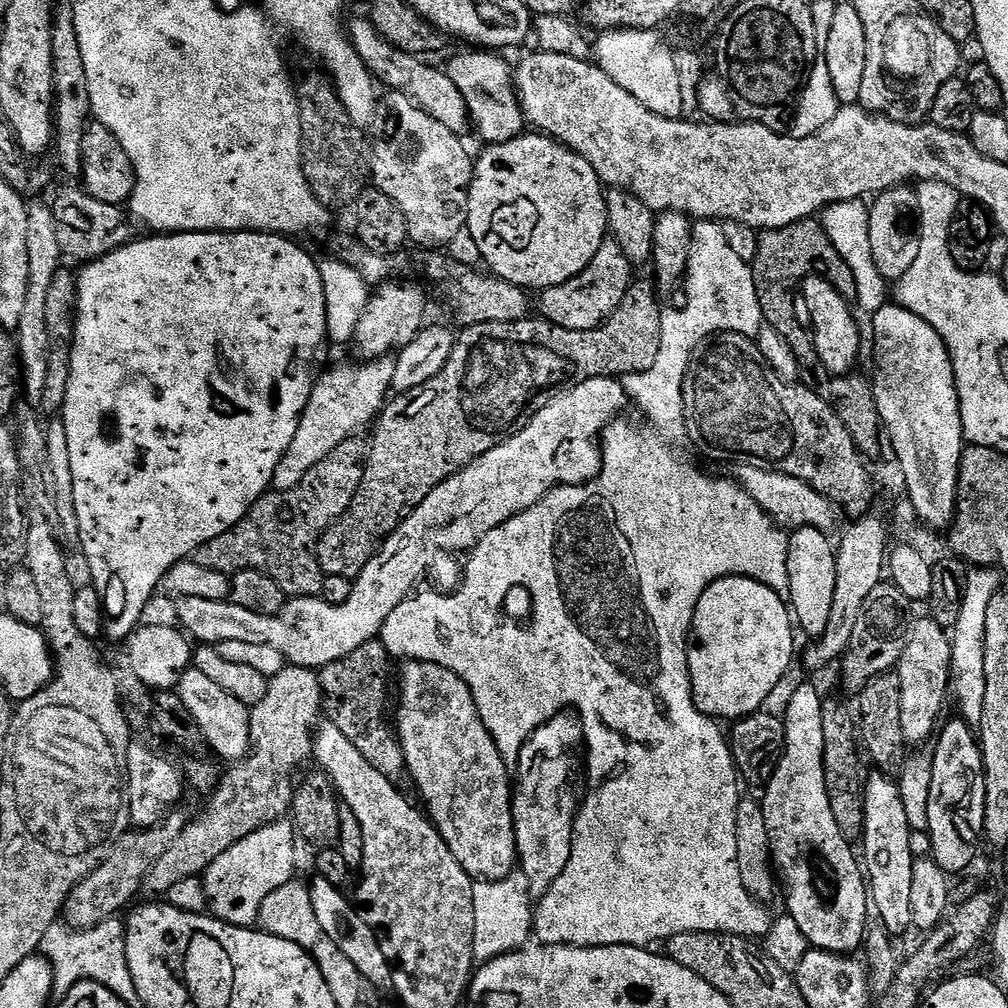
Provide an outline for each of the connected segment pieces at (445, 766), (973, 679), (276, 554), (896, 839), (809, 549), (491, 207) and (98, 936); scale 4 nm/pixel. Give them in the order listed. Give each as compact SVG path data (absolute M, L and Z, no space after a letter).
M409 660L403 665L405 668L398 672L398 680L400 676L400 705L395 705L394 708L394 731L396 733L396 739L399 741L402 754L404 755L404 766L407 775L410 777L412 775L412 780L416 783L416 788L420 791L420 796L424 799L423 807L426 809L426 815L429 820L432 821L432 825L442 834L442 838L446 842L446 846L450 846L450 854L454 854L454 858L458 858L458 866L462 866L462 870L466 870L469 876L475 878L477 881L482 880L498 880L504 879L510 875L518 864L518 853L516 851L516 835L514 834L514 818L512 817L512 794L514 791L513 781L510 779L510 765L504 761L502 754L498 750L498 746L494 742L494 738L490 734L490 730L486 730L486 726L482 722L482 718L478 714L478 706L474 706L474 698L470 694L470 688L466 686L466 682L462 682L462 678L458 678L458 674L454 674L450 670L446 670L442 666L437 664L431 664L430 662L422 662L421 660Z
M972 570L964 581L964 601L960 607L960 617L955 628L951 629L952 641L952 674L950 692L956 696L956 704L960 707L959 715L969 725L979 725L982 718L982 706L986 698L986 670L984 669L984 639L986 638L986 606L990 606L990 598L994 591L992 583L997 573L992 570Z
M353 438L342 442L329 456L322 458L314 470L285 492L269 490L226 534L202 542L191 560L206 570L225 574L249 568L266 574L278 582L285 597L319 596L325 574L316 557L320 535L354 502L354 494L362 482L366 459L365 441Z
M875 774L863 781L862 795L864 797L864 827L862 841L864 840L864 856L862 852L862 868L866 873L866 883L870 893L874 912L880 915L879 923L893 937L899 938L904 931L912 928L912 915L910 914L910 889L914 886L914 862L917 857L912 853L912 839L914 833L910 822L906 818L906 805L902 802L900 785L891 775Z
M797 528L788 537L788 573L790 590L787 599L790 611L798 625L799 631L812 632L818 637L824 632L826 622L830 620L830 609L834 607L834 582L836 581L836 548L828 541L829 533L822 528Z
M521 134L510 142L489 144L483 149L485 152L480 157L478 155L475 157L472 165L472 184L468 188L468 223L466 232L467 235L472 235L472 240L476 243L476 248L480 251L481 258L492 267L489 268L491 275L500 276L506 282L516 284L525 290L533 290L532 288L543 290L550 286L558 286L562 282L582 274L582 270L586 270L586 266L590 266L594 254L598 254L602 242L609 235L608 202L605 185L601 184L594 166L590 166L590 162L586 162L586 158L582 158L576 152L571 152L570 149L552 139L551 136L543 134L528 135Z
M123 919L104 920L93 928L74 928L67 922L54 923L50 930L46 930L38 952L50 962L52 991L57 997L64 997L80 980L96 980L99 984L106 985L126 1006L139 1005L138 990L134 990L134 978L130 978L130 966L126 962L126 924Z

